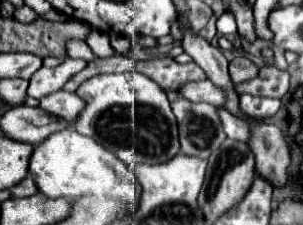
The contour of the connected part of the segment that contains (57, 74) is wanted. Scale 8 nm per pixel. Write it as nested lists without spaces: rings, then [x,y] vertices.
[[[65,58],[63,64],[59,64],[57,68],[39,68],[31,80],[29,80],[29,96],[41,100],[57,90],[61,90],[65,86],[65,82],[75,76],[77,72],[81,72],[85,68],[85,60],[73,60],[73,58]]]

